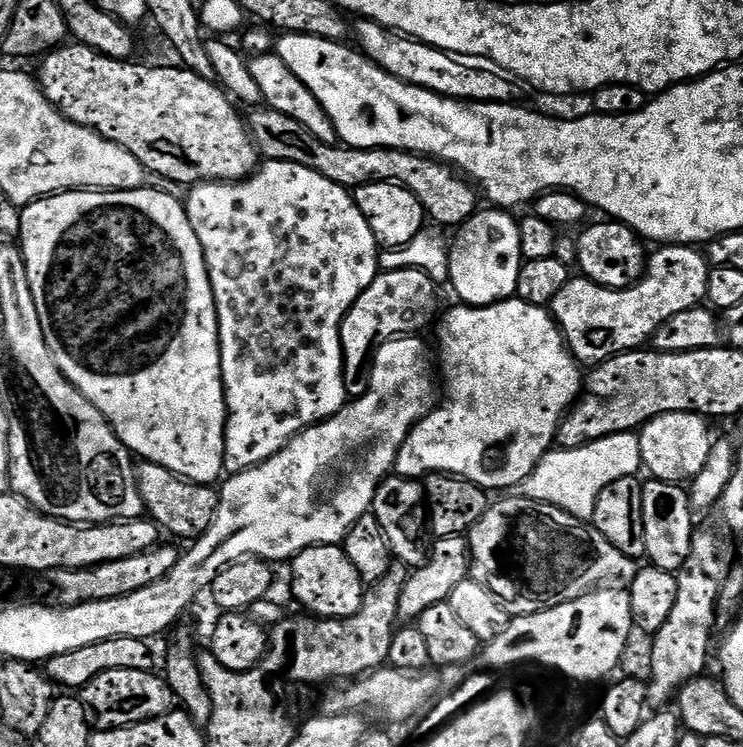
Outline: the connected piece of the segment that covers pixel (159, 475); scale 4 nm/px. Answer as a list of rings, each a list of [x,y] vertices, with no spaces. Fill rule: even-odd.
[[[141,463],[136,468],[136,485],[144,498],[146,512],[149,517],[166,533],[173,532],[176,536],[192,536],[199,538],[212,524],[212,515],[216,513],[216,507],[220,501],[217,489],[207,484],[193,484],[191,480],[181,480],[170,470],[166,470],[157,464]]]

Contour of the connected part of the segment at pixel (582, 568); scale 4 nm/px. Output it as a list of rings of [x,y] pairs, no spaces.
[[[519,494],[489,503],[486,514],[467,533],[470,576],[504,603],[509,617],[529,616],[562,606],[587,592],[597,591],[603,580],[631,582],[638,564],[622,554],[591,522],[574,518],[553,504],[542,504]]]

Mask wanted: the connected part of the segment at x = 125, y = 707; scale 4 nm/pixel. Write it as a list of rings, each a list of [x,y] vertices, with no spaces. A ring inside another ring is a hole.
[[[106,670],[106,674],[98,674],[98,678],[79,689],[78,699],[94,717],[95,727],[100,730],[125,728],[153,720],[173,711],[178,704],[163,675],[146,670]]]

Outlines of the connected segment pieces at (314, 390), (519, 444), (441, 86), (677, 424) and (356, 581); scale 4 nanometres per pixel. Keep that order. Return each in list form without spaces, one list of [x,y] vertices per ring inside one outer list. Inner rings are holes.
[[[264,160],[251,176],[242,180],[209,180],[195,185],[186,196],[186,207],[190,226],[194,226],[194,234],[198,234],[198,242],[202,242],[202,254],[206,258],[206,266],[210,274],[210,286],[214,290],[216,313],[220,323],[220,365],[224,378],[224,401],[228,407],[228,421],[224,427],[224,471],[228,474],[245,472],[278,454],[299,432],[305,432],[323,420],[336,416],[350,397],[344,381],[344,351],[340,341],[340,327],[344,316],[358,302],[360,295],[374,282],[382,269],[380,267],[381,245],[374,230],[370,230],[370,222],[362,218],[362,210],[358,210],[355,195],[349,189],[330,182],[330,178],[322,178],[314,170],[306,166],[298,166],[285,160]]]
[[[513,298],[511,300],[500,300],[496,304],[487,304],[486,306],[482,306],[481,308],[473,308],[471,306],[455,306],[456,308],[452,308],[448,313],[443,316],[439,321],[440,324],[440,356],[438,352],[438,360],[444,363],[444,372],[442,368],[442,399],[437,403],[436,407],[432,409],[431,412],[428,413],[427,416],[423,416],[422,419],[416,423],[415,426],[410,430],[410,434],[406,438],[406,442],[402,442],[402,450],[398,454],[398,458],[396,459],[396,466],[394,469],[395,475],[398,476],[407,476],[409,478],[427,478],[432,475],[434,472],[447,472],[450,476],[461,476],[463,480],[469,480],[470,482],[474,482],[480,488],[485,490],[493,490],[492,488],[508,488],[504,490],[512,490],[515,489],[522,481],[526,479],[527,476],[531,472],[535,470],[538,466],[538,462],[546,455],[547,452],[557,443],[556,431],[560,429],[560,421],[564,419],[569,408],[572,407],[573,404],[576,403],[578,397],[582,392],[582,372],[580,376],[580,371],[582,371],[581,365],[578,363],[575,356],[572,355],[568,350],[568,345],[564,343],[564,333],[560,331],[560,325],[557,324],[555,316],[552,315],[551,311],[547,307],[539,308],[538,306],[534,306],[530,302],[526,302],[525,300],[521,300],[519,298]]]
[[[357,19],[354,24],[354,40],[355,36],[359,51],[382,70],[410,86],[425,88],[439,96],[478,104],[503,104],[515,101],[522,89],[521,81],[493,60],[481,56],[454,56],[451,52],[443,52],[441,48],[423,44],[421,40],[413,40],[412,37],[404,36],[373,20]]]
[[[675,412],[662,414],[649,420],[639,429],[640,459],[645,469],[649,468],[651,475],[666,482],[691,482],[706,466],[714,441],[714,434],[708,429],[709,421],[697,412]]]
[[[319,544],[310,546],[293,556],[292,592],[301,604],[305,613],[326,620],[350,618],[350,614],[358,614],[364,601],[366,585],[358,574],[354,562],[346,558],[343,547],[339,544]]]

